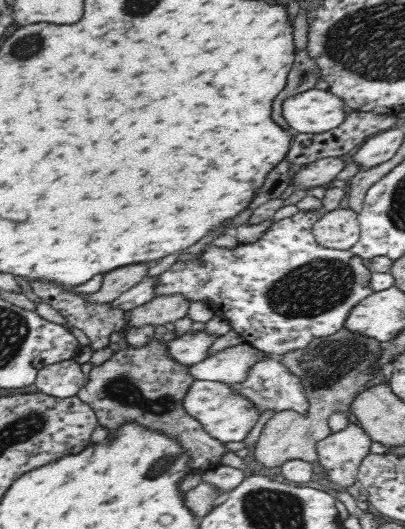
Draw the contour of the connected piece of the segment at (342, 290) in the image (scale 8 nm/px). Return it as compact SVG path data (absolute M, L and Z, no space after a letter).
M301 211L291 217L273 222L254 243L237 244L223 248L207 245L194 260L175 262L164 271L156 286L155 295L184 295L190 303L203 301L230 322L233 331L239 333L244 343L275 357L287 351L307 347L317 337L333 335L344 327L344 321L359 302L374 291L370 281L373 271L365 259L351 250L329 249L316 242L312 227L321 219L323 211Z

